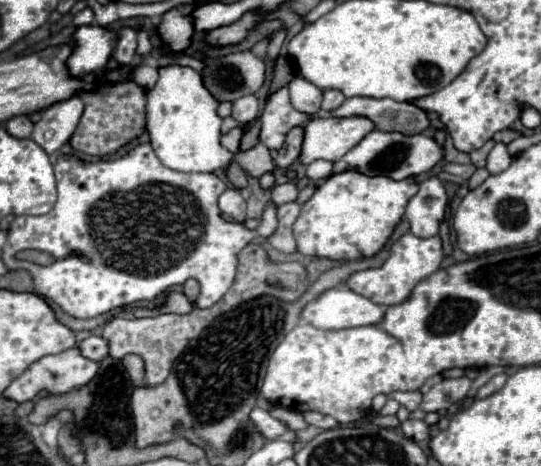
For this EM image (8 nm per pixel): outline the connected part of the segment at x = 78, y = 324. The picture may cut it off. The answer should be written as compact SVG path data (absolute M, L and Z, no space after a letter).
M54 309L54 311L56 311L58 321L64 323L64 325L66 325L68 329L72 329L74 333L76 333L76 331L92 331L92 329L104 325L104 323L110 319L108 313L106 313L106 315L100 315L100 317L94 317L94 319L76 319L76 317L66 315L62 309Z

